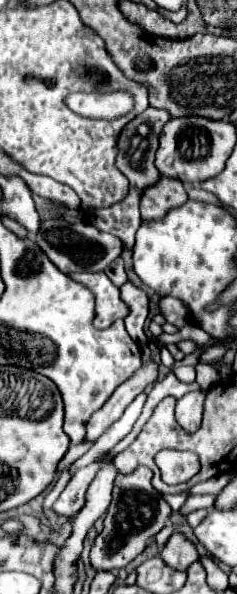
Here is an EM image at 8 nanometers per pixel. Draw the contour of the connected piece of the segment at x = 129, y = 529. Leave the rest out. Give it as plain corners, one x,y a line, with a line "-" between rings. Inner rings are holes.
136,468
132,474
118,474
112,504
104,518
104,530
96,536
94,546
90,550
90,566
94,570
120,570
126,568
146,546
152,536
156,536
166,522
170,520
172,508
150,484
150,470

